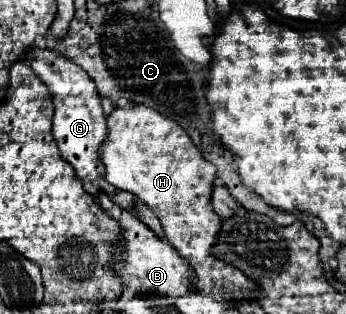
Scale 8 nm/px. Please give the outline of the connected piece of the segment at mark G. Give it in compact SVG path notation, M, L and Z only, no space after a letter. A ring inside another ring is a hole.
M33 47L31 51L25 53L23 63L29 63L35 75L39 75L39 79L51 91L53 107L55 107L51 133L59 145L61 157L73 165L75 175L83 181L87 193L97 195L99 191L103 191L109 195L113 203L123 205L123 209L131 209L131 203L135 203L135 197L105 181L105 167L99 159L99 143L103 143L103 139L107 137L107 127L105 127L105 113L101 109L99 93L95 91L95 83L87 79L87 73L81 71L81 67L77 67L71 59L63 57L61 53L53 49Z

